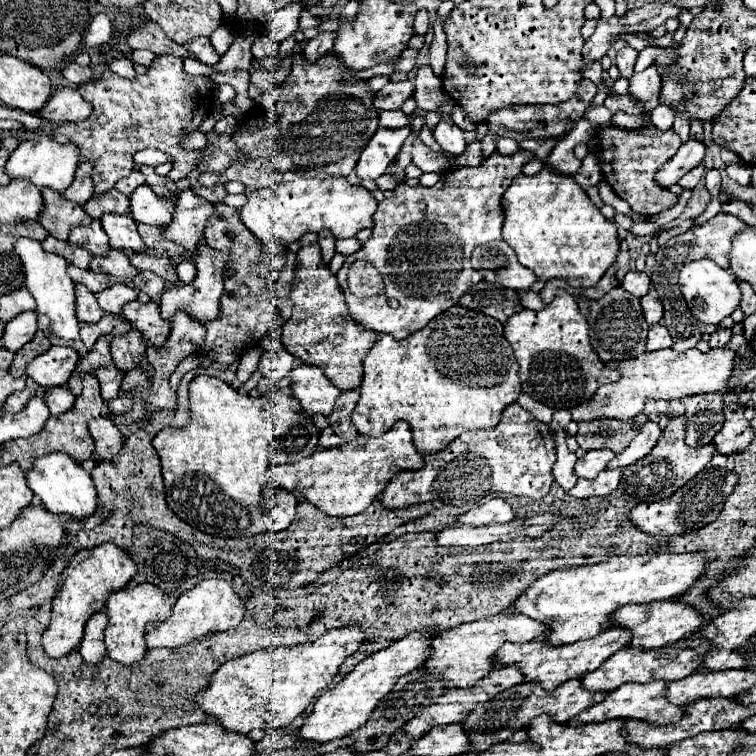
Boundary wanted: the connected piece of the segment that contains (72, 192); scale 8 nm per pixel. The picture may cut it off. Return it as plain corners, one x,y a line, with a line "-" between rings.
83,162
79,164
77,172
75,172
75,180
73,184
67,188
67,192
63,192
65,200
77,202
77,204
85,204
91,196
93,196
93,188
91,188
91,162

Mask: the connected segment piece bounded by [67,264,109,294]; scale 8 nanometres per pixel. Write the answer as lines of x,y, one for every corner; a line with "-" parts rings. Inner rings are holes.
71,264
67,266
67,272
71,276
71,280
75,284
83,284
87,286
93,294
105,290
109,286
109,276
103,276
103,274
97,274
97,272
91,272
91,270
81,270
81,268
71,268

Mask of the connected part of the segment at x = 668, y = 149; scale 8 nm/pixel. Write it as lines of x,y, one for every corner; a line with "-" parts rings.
653,126
643,128
639,132
633,130
623,130
623,128
603,128
597,134
599,140
599,164
601,164
601,174
603,180
609,182
615,190
615,194
619,198
623,198
633,212
637,214
659,214
663,210
669,210
677,204
675,194
671,194
669,190
663,190
655,184
655,172
661,164
665,164
671,156
675,156
677,148
681,146
679,136
675,134
675,130
657,130

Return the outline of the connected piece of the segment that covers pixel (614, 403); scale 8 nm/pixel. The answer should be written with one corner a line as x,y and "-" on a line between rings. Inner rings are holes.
715,348
707,354
699,350
687,350
683,354
675,350
657,350
657,352
645,352
643,356
637,356
633,360
623,360
617,364
617,370
621,378
617,382
599,386
597,392
591,396
591,400
575,406
571,410
571,416
575,422
591,422
591,420
603,420
603,418
615,418
615,420
629,420
637,416
647,400
673,400
673,398
685,398
693,394
705,394
705,392
721,392
727,388
727,376
731,376
731,364
733,364
735,352
729,348

